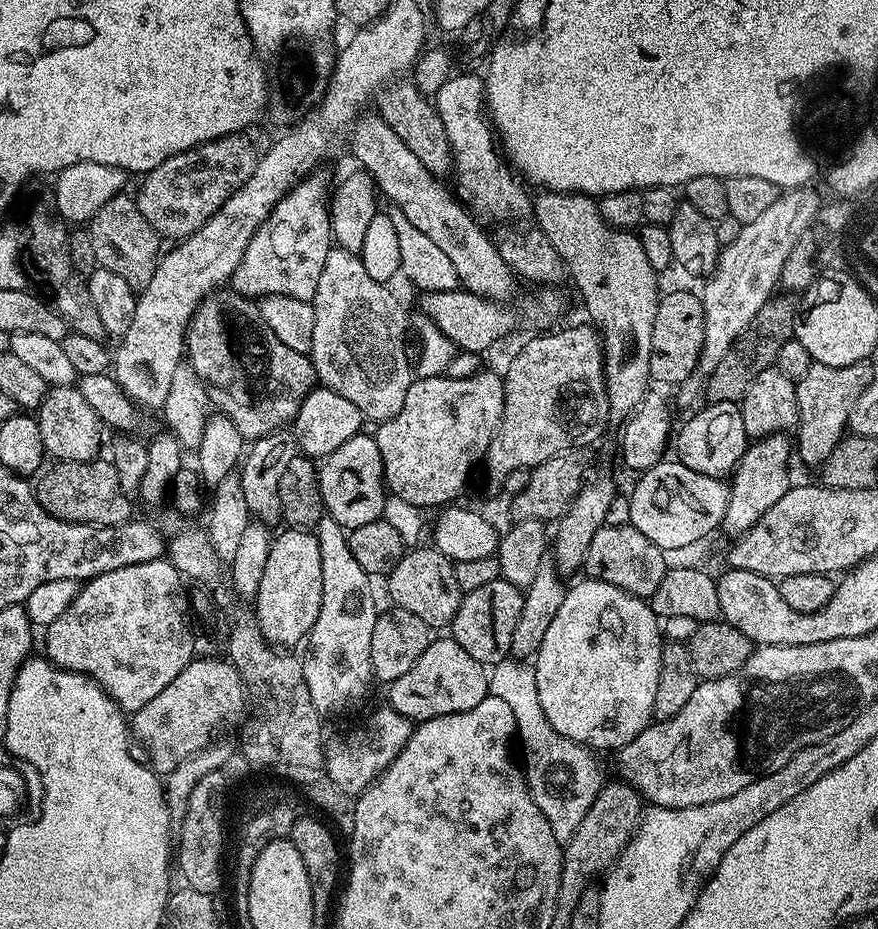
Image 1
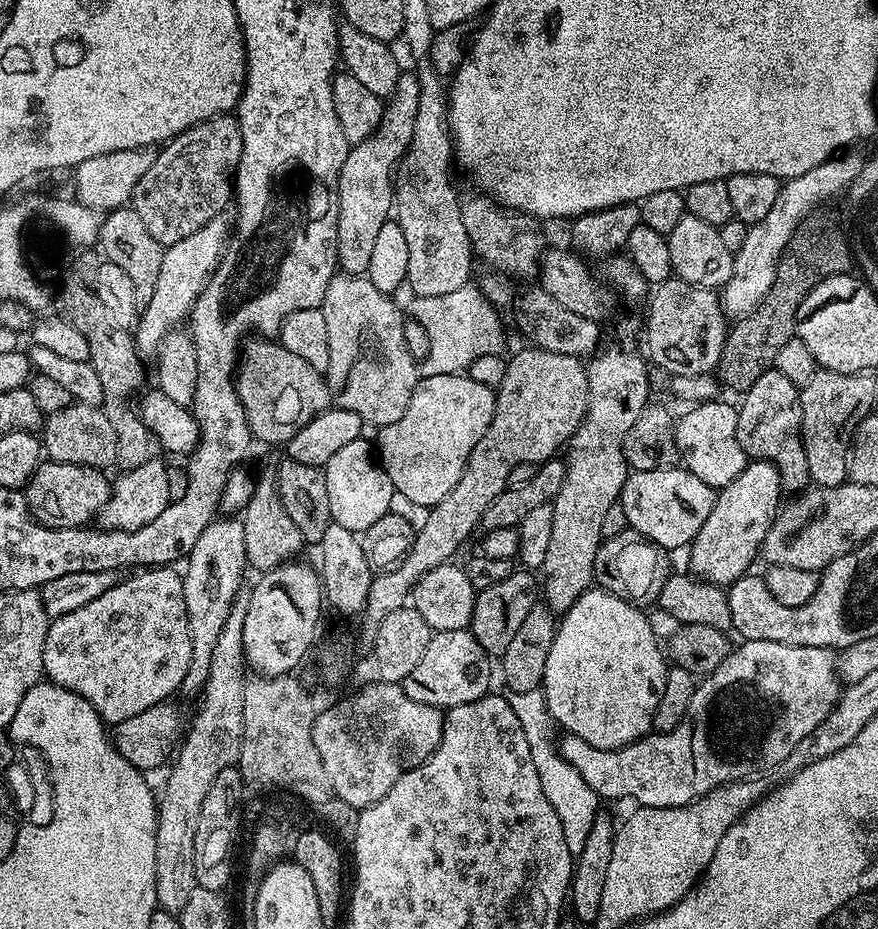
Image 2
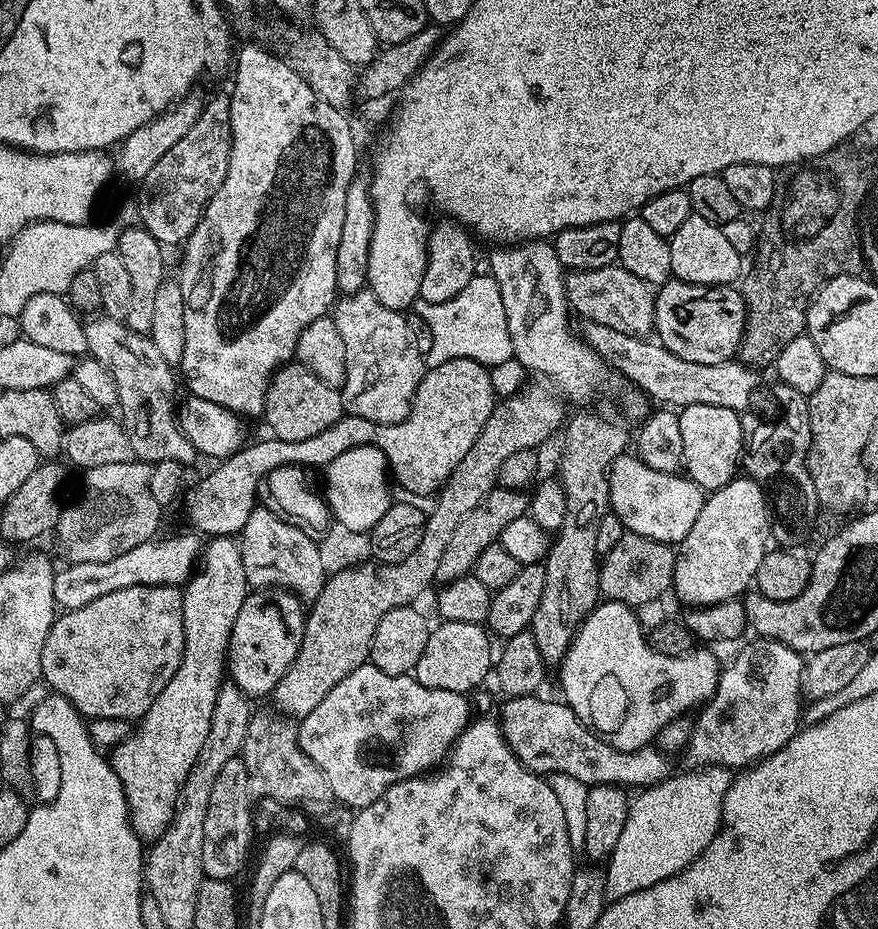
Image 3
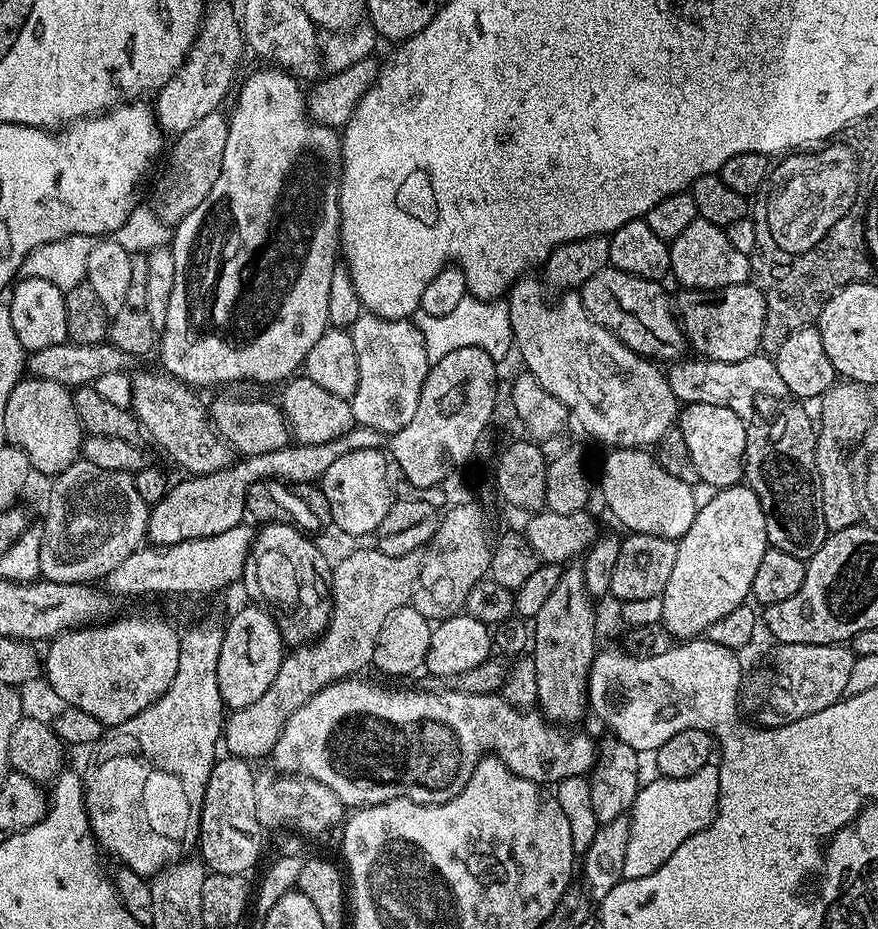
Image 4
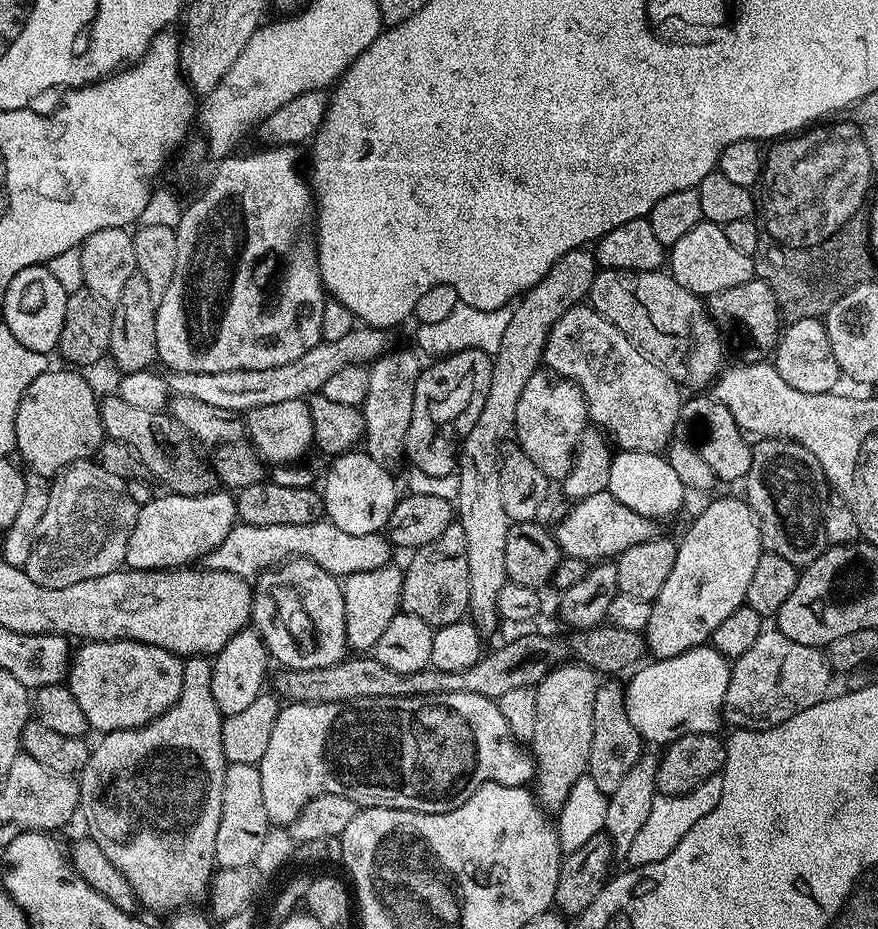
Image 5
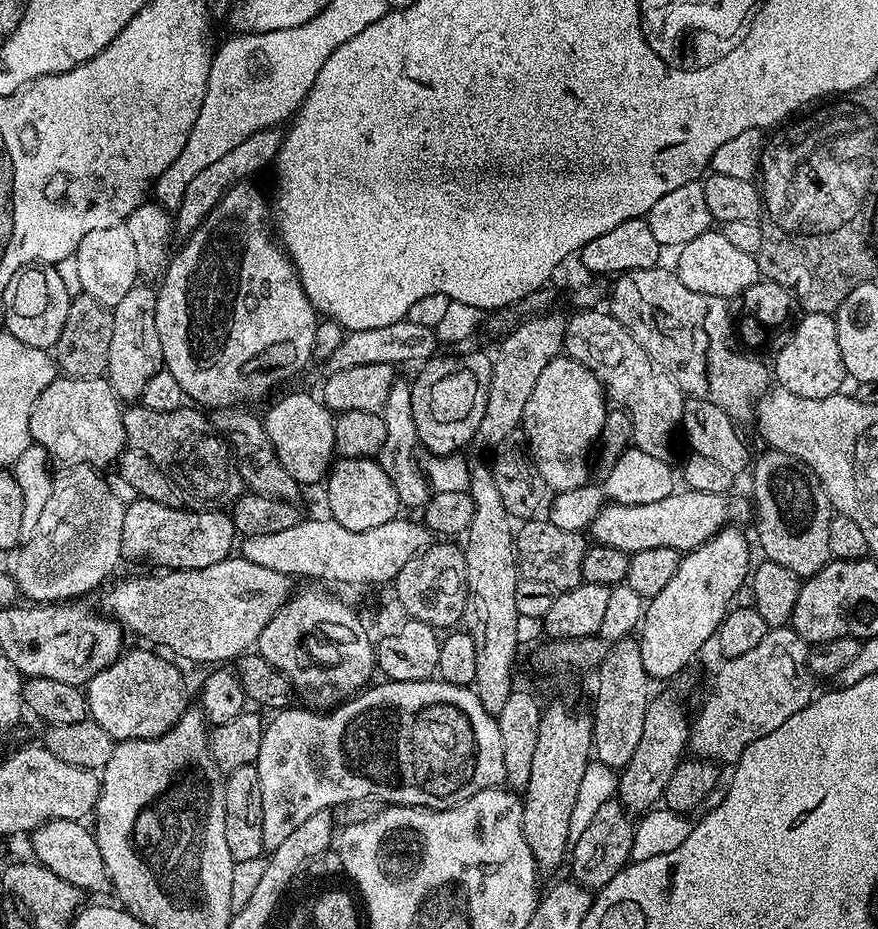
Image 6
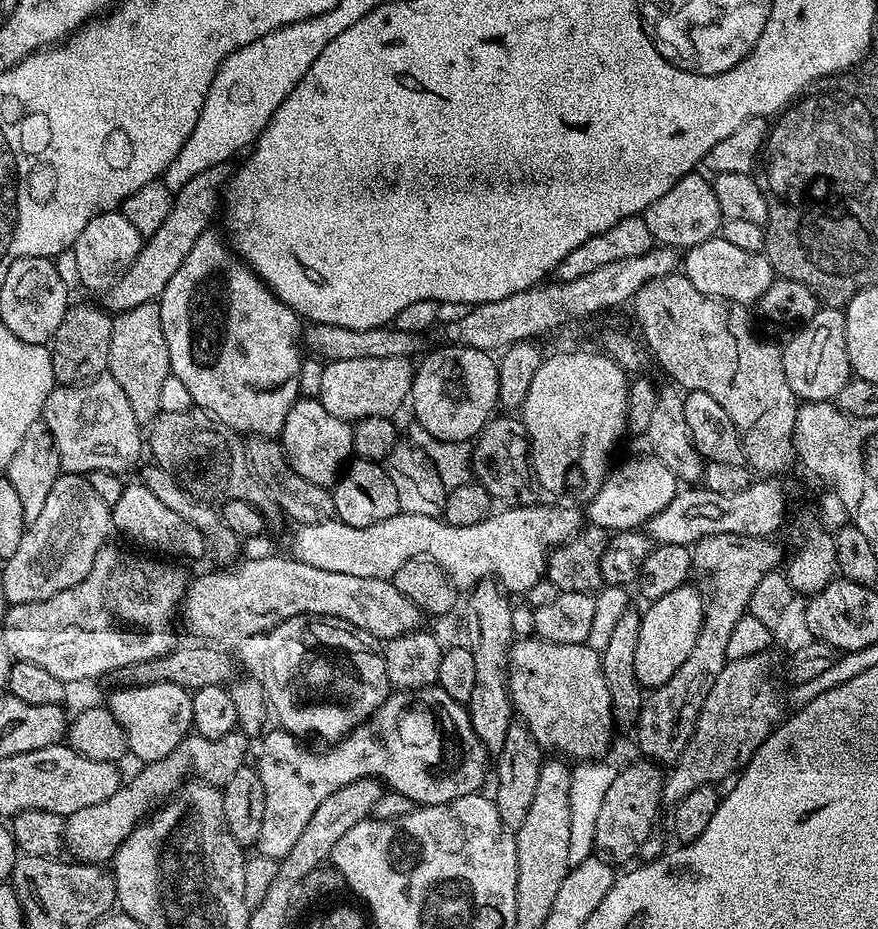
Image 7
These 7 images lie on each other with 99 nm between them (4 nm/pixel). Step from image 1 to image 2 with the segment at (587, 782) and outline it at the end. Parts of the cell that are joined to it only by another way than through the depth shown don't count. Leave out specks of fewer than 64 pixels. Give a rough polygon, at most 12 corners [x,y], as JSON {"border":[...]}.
{"border":[[540,688],[507,693],[573,858],[598,797],[551,740]]}

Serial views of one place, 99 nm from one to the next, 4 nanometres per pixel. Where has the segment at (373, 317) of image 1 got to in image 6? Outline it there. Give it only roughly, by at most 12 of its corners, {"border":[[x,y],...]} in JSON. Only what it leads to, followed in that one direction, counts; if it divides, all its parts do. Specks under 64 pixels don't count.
{"border":[[393,379],[378,457],[405,509],[430,489],[412,413],[412,385]]}

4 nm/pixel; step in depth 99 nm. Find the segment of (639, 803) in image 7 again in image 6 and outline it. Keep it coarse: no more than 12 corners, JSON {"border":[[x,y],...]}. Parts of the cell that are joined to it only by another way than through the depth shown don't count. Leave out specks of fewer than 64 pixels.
{"border":[[619,799],[571,841],[571,879],[605,888],[632,860],[636,827]]}

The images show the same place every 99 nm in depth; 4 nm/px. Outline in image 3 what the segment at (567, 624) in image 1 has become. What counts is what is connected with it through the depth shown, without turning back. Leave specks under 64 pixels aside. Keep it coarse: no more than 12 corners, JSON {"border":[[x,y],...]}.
{"border":[[605,599],[558,665],[562,700],[623,752],[711,698],[700,646],[658,654]]}

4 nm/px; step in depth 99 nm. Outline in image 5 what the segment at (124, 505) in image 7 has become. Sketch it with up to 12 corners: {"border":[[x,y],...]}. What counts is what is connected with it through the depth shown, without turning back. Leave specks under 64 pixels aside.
{"border":[[153,495],[124,564],[180,570],[237,524],[236,497]]}

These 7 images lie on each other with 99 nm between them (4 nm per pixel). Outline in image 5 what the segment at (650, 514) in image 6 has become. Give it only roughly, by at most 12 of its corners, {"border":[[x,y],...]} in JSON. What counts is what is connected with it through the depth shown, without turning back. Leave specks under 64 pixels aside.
{"border":[[609,491],[571,505],[564,556],[604,562],[650,542],[657,521]]}

